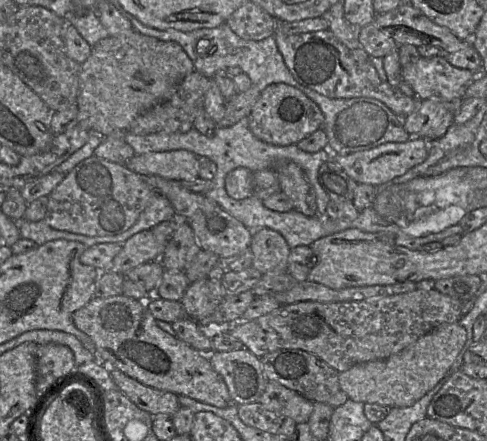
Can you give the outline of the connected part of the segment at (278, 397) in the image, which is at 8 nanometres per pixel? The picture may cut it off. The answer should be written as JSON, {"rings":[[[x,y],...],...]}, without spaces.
{"rings":[[[268,380],[259,403],[276,414],[292,418],[297,424],[308,423],[313,410],[313,402],[273,380]]]}

